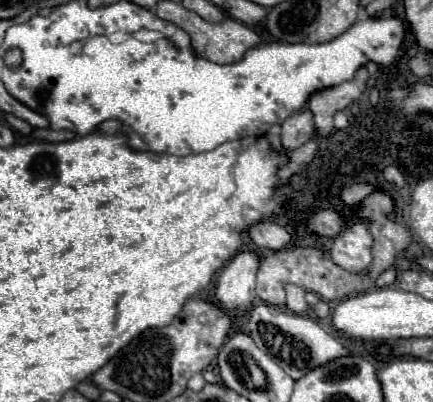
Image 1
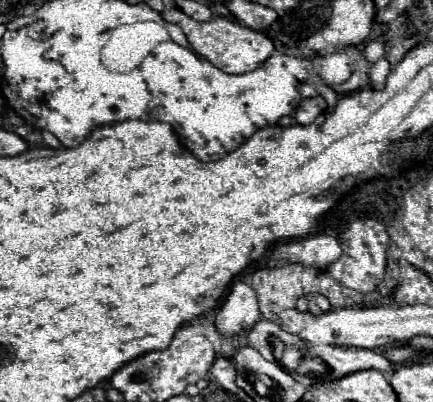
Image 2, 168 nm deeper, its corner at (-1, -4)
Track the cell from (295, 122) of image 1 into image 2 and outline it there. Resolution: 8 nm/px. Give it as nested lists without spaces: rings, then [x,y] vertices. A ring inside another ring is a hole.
[[[310,98],[310,100],[304,100],[296,112],[294,112],[294,122],[296,124],[314,124],[326,110],[326,102],[324,98]]]

